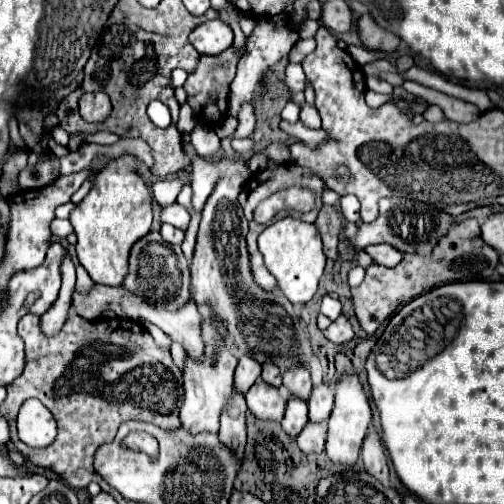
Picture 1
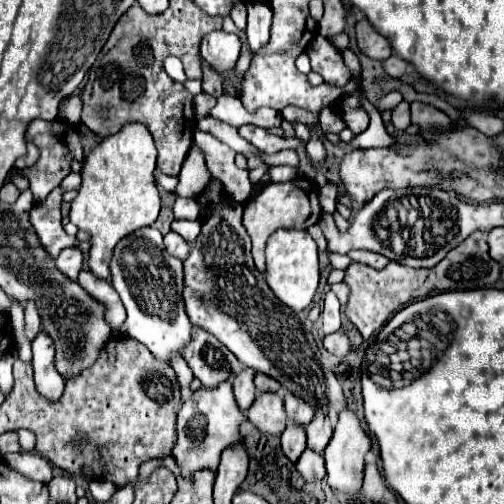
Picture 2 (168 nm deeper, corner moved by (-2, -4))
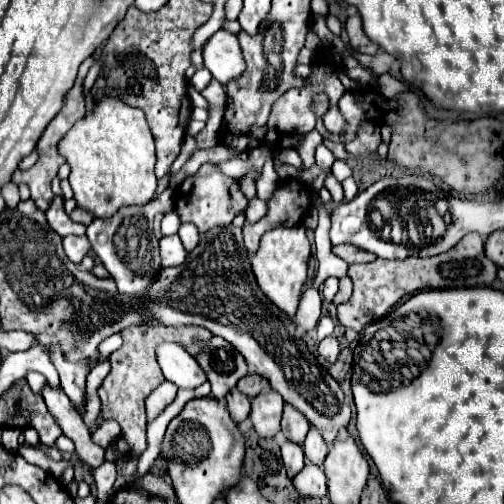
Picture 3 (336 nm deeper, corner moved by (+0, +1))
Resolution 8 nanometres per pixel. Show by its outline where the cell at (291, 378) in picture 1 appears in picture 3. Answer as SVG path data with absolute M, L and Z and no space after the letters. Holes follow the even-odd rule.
M285 404L281 426L283 426L285 438L289 438L291 442L297 442L297 444L303 444L303 440L307 436L307 430L309 430L309 424L297 408L289 408L289 404Z

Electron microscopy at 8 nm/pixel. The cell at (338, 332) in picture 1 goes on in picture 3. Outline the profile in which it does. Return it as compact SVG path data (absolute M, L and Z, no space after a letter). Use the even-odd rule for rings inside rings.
M327 336L325 340L321 340L321 344L319 344L319 354L323 356L323 358L327 358L329 362L335 362L337 360L337 356L339 356L339 342L337 342L337 338L335 336Z

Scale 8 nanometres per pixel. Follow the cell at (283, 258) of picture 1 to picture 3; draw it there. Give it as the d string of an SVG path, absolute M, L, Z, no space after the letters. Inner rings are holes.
M293 226L293 228L273 228L263 234L261 246L257 254L251 260L253 274L257 278L259 288L265 292L265 296L279 306L287 316L293 316L297 312L299 296L303 290L303 284L307 282L307 262L311 256L311 244L305 234L305 226Z

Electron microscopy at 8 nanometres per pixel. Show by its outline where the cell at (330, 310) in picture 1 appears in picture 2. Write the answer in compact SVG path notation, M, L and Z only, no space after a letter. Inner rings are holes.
M329 291L325 295L325 307L321 311L321 325L323 325L323 333L335 333L341 327L341 319L339 319L339 299L335 297L333 291Z

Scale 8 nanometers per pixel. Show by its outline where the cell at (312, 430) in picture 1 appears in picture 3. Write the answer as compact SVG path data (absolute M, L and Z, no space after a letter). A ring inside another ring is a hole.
M305 464L303 472L299 472L299 476L295 476L293 484L305 496L323 496L323 494L327 494L325 474L323 474L321 466L315 466L315 464Z

